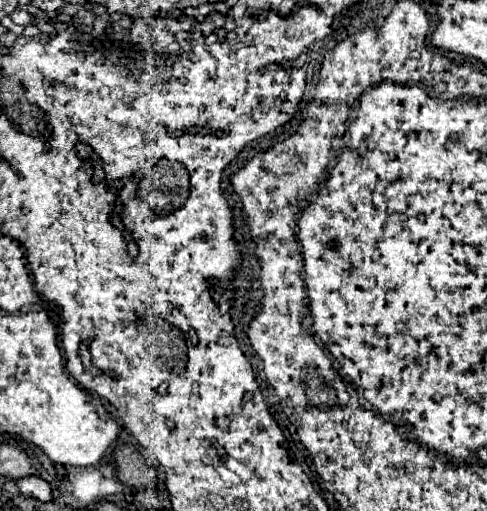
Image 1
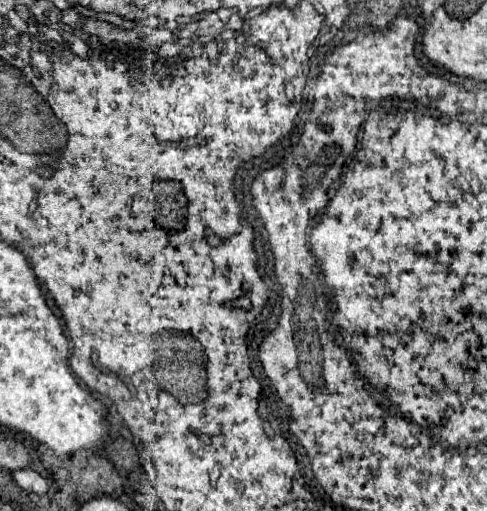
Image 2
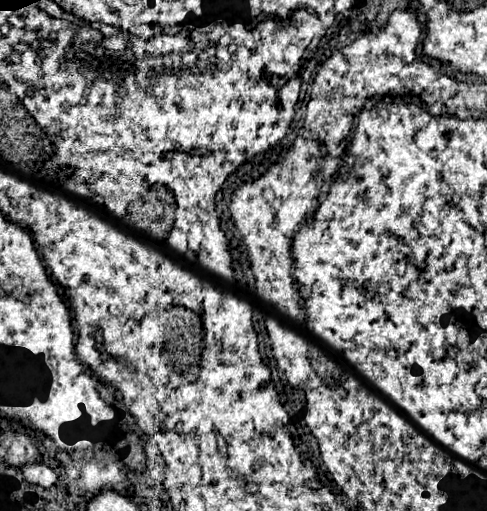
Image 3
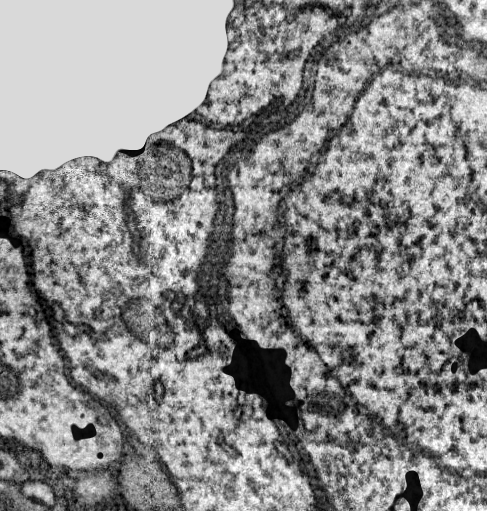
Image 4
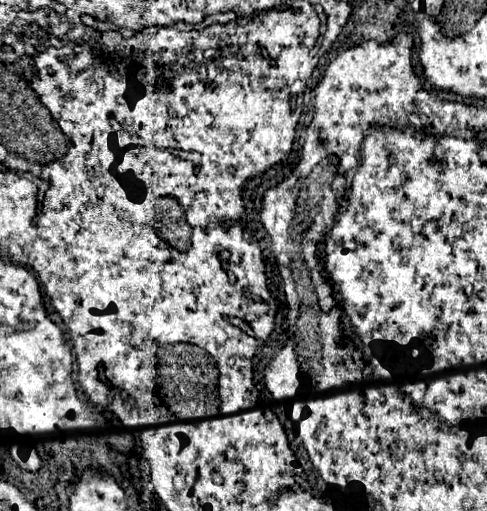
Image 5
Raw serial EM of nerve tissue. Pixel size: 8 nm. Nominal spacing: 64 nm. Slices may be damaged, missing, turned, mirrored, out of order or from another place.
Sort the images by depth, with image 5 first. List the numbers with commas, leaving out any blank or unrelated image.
5, 2, 3, 1, 4

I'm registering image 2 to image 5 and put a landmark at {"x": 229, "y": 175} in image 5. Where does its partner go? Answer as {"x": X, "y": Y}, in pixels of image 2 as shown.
{"x": 228, "y": 167}

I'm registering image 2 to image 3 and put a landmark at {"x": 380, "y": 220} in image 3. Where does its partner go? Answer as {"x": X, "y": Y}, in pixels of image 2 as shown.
{"x": 388, "y": 207}

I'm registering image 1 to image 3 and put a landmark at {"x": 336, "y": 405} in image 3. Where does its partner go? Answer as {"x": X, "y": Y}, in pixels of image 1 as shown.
{"x": 327, "y": 420}

